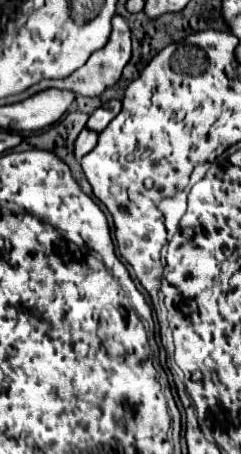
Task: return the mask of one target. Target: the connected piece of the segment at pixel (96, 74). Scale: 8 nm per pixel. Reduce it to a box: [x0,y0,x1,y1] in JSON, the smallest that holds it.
[23,16,131,98]

